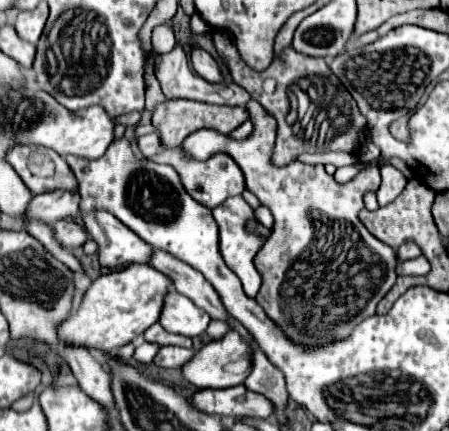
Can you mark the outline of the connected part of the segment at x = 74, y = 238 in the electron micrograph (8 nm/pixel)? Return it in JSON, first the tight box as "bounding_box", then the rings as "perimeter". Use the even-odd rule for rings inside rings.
{"bounding_box":[54,221,88,249],"perimeter":[[[58,221],[54,225],[54,231],[56,231],[58,243],[64,247],[70,247],[70,249],[82,247],[88,239],[88,231],[74,221]]]}

